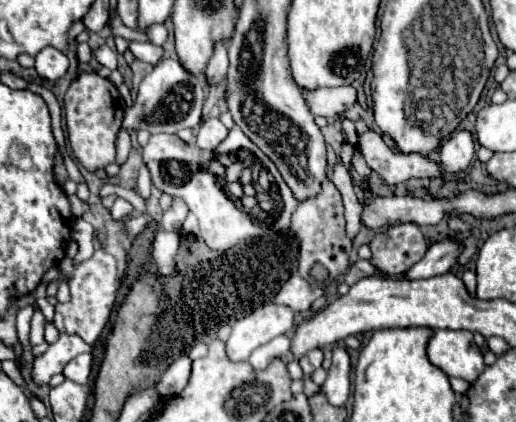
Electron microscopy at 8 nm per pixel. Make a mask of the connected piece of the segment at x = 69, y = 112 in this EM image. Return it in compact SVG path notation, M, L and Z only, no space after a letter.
M95 72L79 74L65 94L65 120L73 156L81 166L85 166L89 172L95 172L115 162L115 140L121 128L123 108L119 102L119 92L111 80L101 78Z

